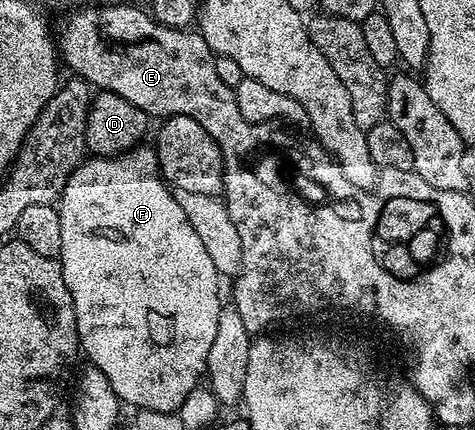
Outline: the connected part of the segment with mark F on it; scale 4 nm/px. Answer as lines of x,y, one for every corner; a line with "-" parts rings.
137,146
131,152
123,152
120,156
92,156
85,159
70,174
60,196
58,207
62,222
62,250
59,254
60,269
66,282
66,290
70,290
70,298
74,302
74,314
78,326
78,338
87,363
93,364
102,374
106,374
106,382
114,390
114,394
125,405
133,404
133,409
162,410
176,412
190,393
201,383
208,367
210,346
214,343
214,334
218,334
218,318
222,301
220,301
220,283
222,277
214,266
206,246
202,246
202,238
194,234
194,226
182,214
182,206
178,206
173,189
169,187
158,171
156,154
151,147

